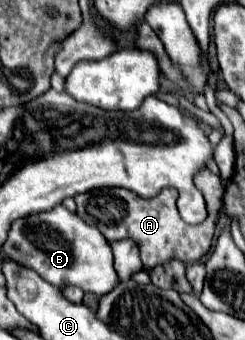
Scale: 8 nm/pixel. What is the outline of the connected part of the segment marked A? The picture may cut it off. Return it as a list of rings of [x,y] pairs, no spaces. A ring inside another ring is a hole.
[[[208,169],[200,171],[200,175],[196,175],[194,185],[202,191],[204,201],[206,201],[206,209],[208,209],[208,217],[198,225],[188,225],[180,217],[178,207],[176,207],[176,199],[178,199],[176,189],[164,189],[164,191],[160,191],[160,195],[156,195],[152,199],[138,197],[136,193],[132,193],[128,189],[120,189],[120,187],[94,189],[94,191],[88,191],[84,195],[74,197],[74,201],[78,205],[76,213],[84,219],[84,223],[96,227],[108,241],[132,239],[140,249],[140,257],[142,257],[144,267],[156,267],[156,265],[166,263],[174,257],[184,261],[186,265],[190,265],[198,259],[202,259],[212,245],[214,223],[216,223],[218,211],[222,207],[222,195],[224,195],[222,179]]]

